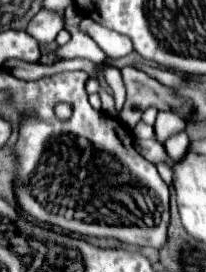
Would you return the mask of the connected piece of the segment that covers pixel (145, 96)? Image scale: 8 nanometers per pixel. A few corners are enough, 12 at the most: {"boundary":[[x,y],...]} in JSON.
{"boundary":[[134,66],[122,68],[128,94],[118,118],[134,128],[152,104],[184,118],[190,104]]}

